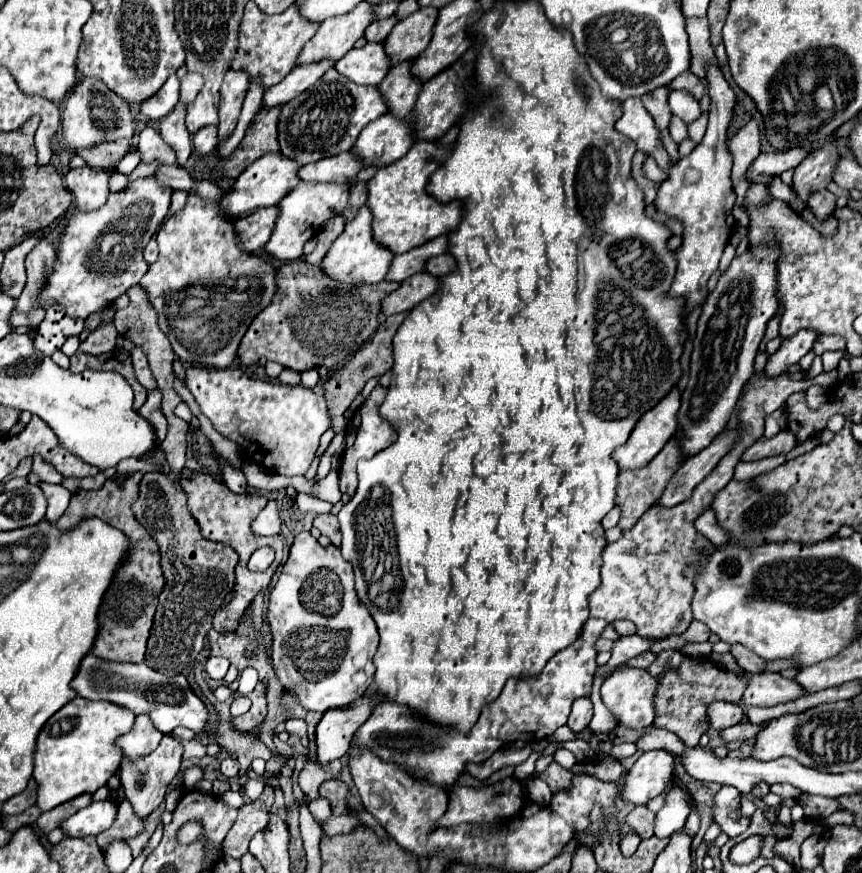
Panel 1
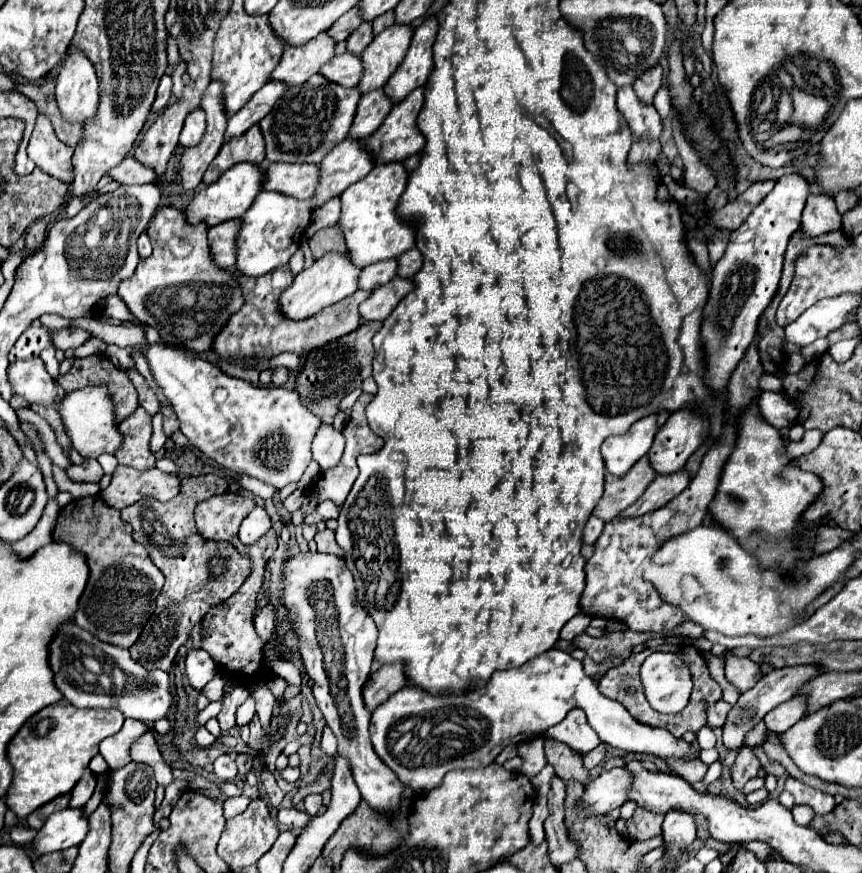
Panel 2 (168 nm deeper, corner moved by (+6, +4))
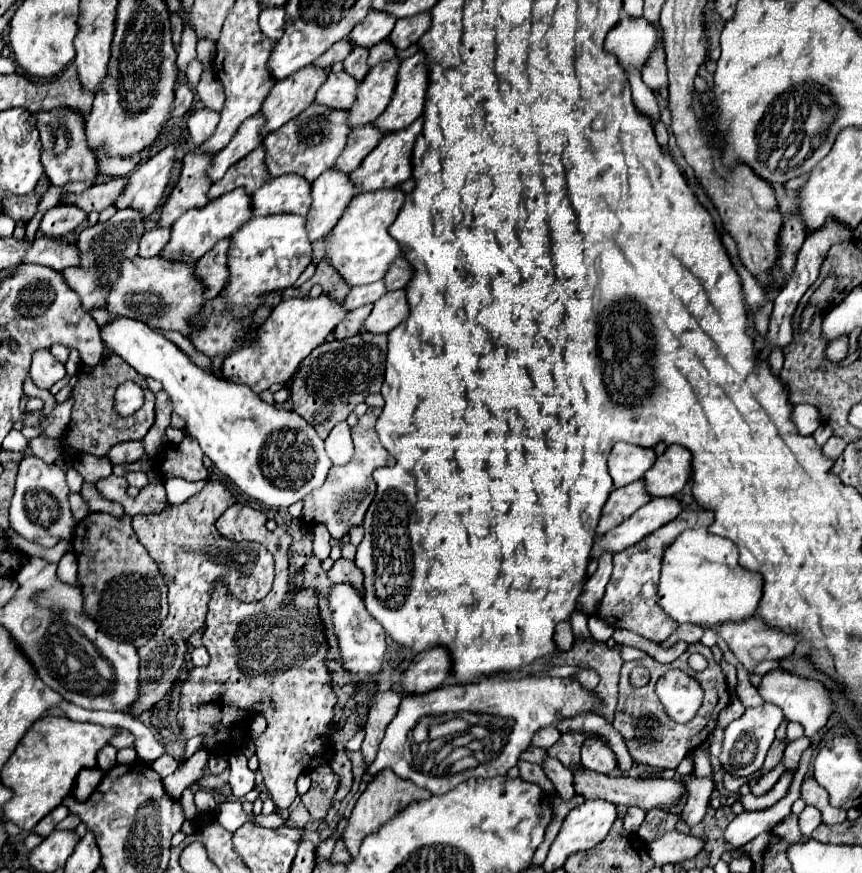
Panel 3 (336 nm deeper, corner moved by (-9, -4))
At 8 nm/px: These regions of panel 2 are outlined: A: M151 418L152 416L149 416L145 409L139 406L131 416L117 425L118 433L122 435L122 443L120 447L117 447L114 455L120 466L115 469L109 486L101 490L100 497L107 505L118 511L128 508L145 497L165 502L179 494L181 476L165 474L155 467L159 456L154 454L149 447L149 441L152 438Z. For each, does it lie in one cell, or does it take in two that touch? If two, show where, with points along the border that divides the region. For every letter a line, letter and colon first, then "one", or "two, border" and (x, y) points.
A: two, border (120, 465), (129, 465), (140, 471), (154, 467)

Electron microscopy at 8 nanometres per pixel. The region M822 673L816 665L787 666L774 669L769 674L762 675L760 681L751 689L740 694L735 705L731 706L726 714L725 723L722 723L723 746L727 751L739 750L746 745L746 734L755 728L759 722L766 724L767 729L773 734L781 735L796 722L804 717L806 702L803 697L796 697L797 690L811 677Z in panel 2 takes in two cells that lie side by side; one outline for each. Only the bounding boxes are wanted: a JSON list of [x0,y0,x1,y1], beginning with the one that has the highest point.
[[720,665,822,751],[762,695,805,735]]

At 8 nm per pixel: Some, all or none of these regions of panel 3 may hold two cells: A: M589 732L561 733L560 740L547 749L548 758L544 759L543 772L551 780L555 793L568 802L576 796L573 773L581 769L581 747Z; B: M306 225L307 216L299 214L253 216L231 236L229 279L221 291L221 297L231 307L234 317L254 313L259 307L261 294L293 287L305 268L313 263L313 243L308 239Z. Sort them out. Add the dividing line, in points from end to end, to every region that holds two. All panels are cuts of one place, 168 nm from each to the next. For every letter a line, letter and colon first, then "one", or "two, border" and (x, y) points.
A: two, border (548, 757), (557, 759), (573, 772)
B: one

